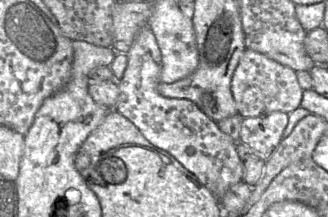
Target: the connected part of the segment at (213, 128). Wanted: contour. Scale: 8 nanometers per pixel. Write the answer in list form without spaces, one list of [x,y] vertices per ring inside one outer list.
[[[144,26],[137,34],[128,53],[128,65],[123,78],[118,82],[120,96],[115,110],[130,120],[154,146],[169,152],[188,171],[207,187],[219,200],[234,184],[243,181],[243,163],[237,152],[237,143],[219,128],[218,122],[205,114],[189,99],[167,98],[158,91],[161,83],[162,55],[151,28]]]

